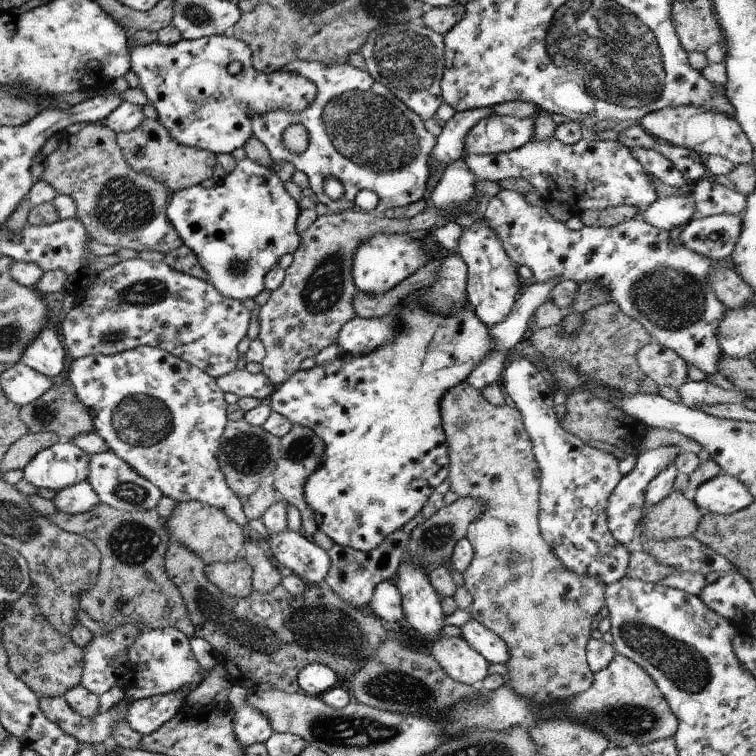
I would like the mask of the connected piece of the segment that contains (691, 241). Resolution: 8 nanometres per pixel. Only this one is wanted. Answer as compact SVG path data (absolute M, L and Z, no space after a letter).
M742 214L693 218L681 230L678 239L687 250L720 261L731 254L741 232L741 220Z

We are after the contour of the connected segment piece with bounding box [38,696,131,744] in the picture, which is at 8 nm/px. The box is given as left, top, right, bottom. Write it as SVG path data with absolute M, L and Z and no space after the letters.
M38 696L39 710L43 716L54 722L69 736L73 736L78 743L99 744L110 742L110 735L117 718L125 717L125 710L131 701L113 703L102 714L95 714L91 718L81 717L71 710L63 697L47 698Z

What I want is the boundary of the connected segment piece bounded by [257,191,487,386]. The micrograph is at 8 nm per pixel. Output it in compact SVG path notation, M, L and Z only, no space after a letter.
M478 191L463 204L463 208L451 210L445 216L441 210L428 204L423 212L407 220L389 219L360 208L327 212L320 215L300 234L299 246L291 253L292 261L284 270L281 284L270 292L268 300L257 307L258 334L264 348L262 373L277 386L285 382L299 368L301 360L313 358L319 350L329 346L337 338L337 332L345 322L354 317L353 294L356 288L351 278L351 258L359 242L373 234L428 234L433 228L448 223L451 218L465 212L479 213L487 199Z

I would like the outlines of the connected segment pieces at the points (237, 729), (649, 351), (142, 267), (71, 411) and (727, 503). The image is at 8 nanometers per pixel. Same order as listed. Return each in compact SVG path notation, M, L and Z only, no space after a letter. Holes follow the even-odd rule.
M231 684L227 695L229 708L233 710L231 732L241 748L264 743L272 733L268 717L251 708L245 702L245 696L246 690L242 686Z
M651 340L635 352L639 370L657 386L679 388L687 378L687 366L673 350L667 350Z
M139 257L121 259L113 266L97 266L95 274L95 280L91 282L83 300L72 306L58 326L68 361L98 354L111 356L137 346L150 346L180 358L214 379L236 369L235 364L240 358L238 345L247 334L247 324L251 318L250 311L241 302L221 296L206 280L173 270L163 261L145 261ZM107 336L117 338L105 342Z
M63 379L53 383L39 398L20 406L18 414L21 422L27 426L29 433L43 431L55 433L60 441L69 441L83 432L93 431L93 424L91 424L87 410L81 406L73 389Z
M720 473L697 486L691 502L702 513L728 515L749 506L753 500L754 498L747 492L747 487L737 478Z

